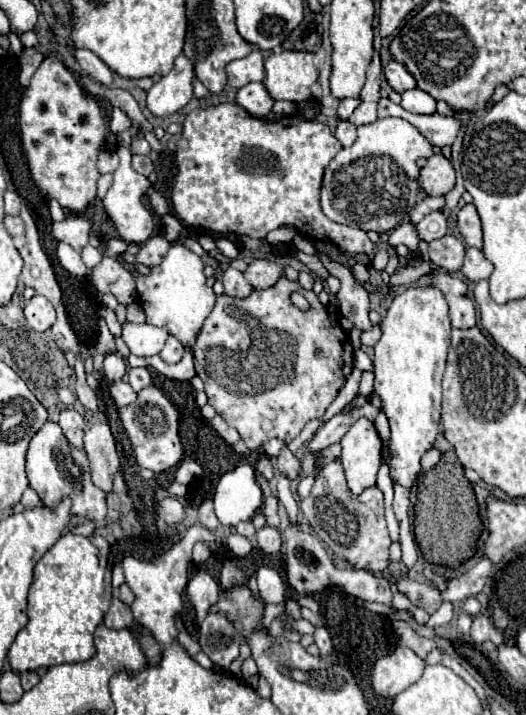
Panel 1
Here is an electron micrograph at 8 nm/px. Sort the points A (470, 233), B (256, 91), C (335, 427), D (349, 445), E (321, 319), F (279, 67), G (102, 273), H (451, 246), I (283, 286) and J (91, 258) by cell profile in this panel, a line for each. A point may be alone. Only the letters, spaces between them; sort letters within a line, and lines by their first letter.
A
B
C
D
E I
F
G
H
J

